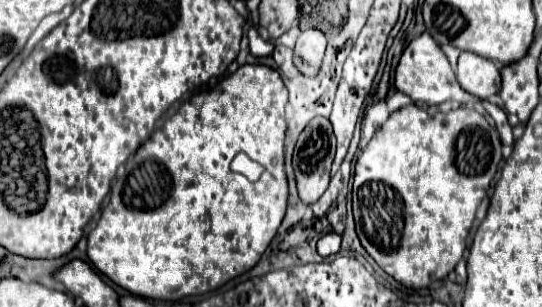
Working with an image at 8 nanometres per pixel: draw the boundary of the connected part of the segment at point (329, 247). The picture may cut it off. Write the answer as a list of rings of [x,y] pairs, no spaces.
[[[325,234],[321,240],[319,240],[319,244],[317,244],[317,250],[319,250],[319,254],[323,256],[323,258],[327,258],[327,256],[331,256],[331,254],[337,254],[339,250],[341,250],[341,236],[339,234]]]

